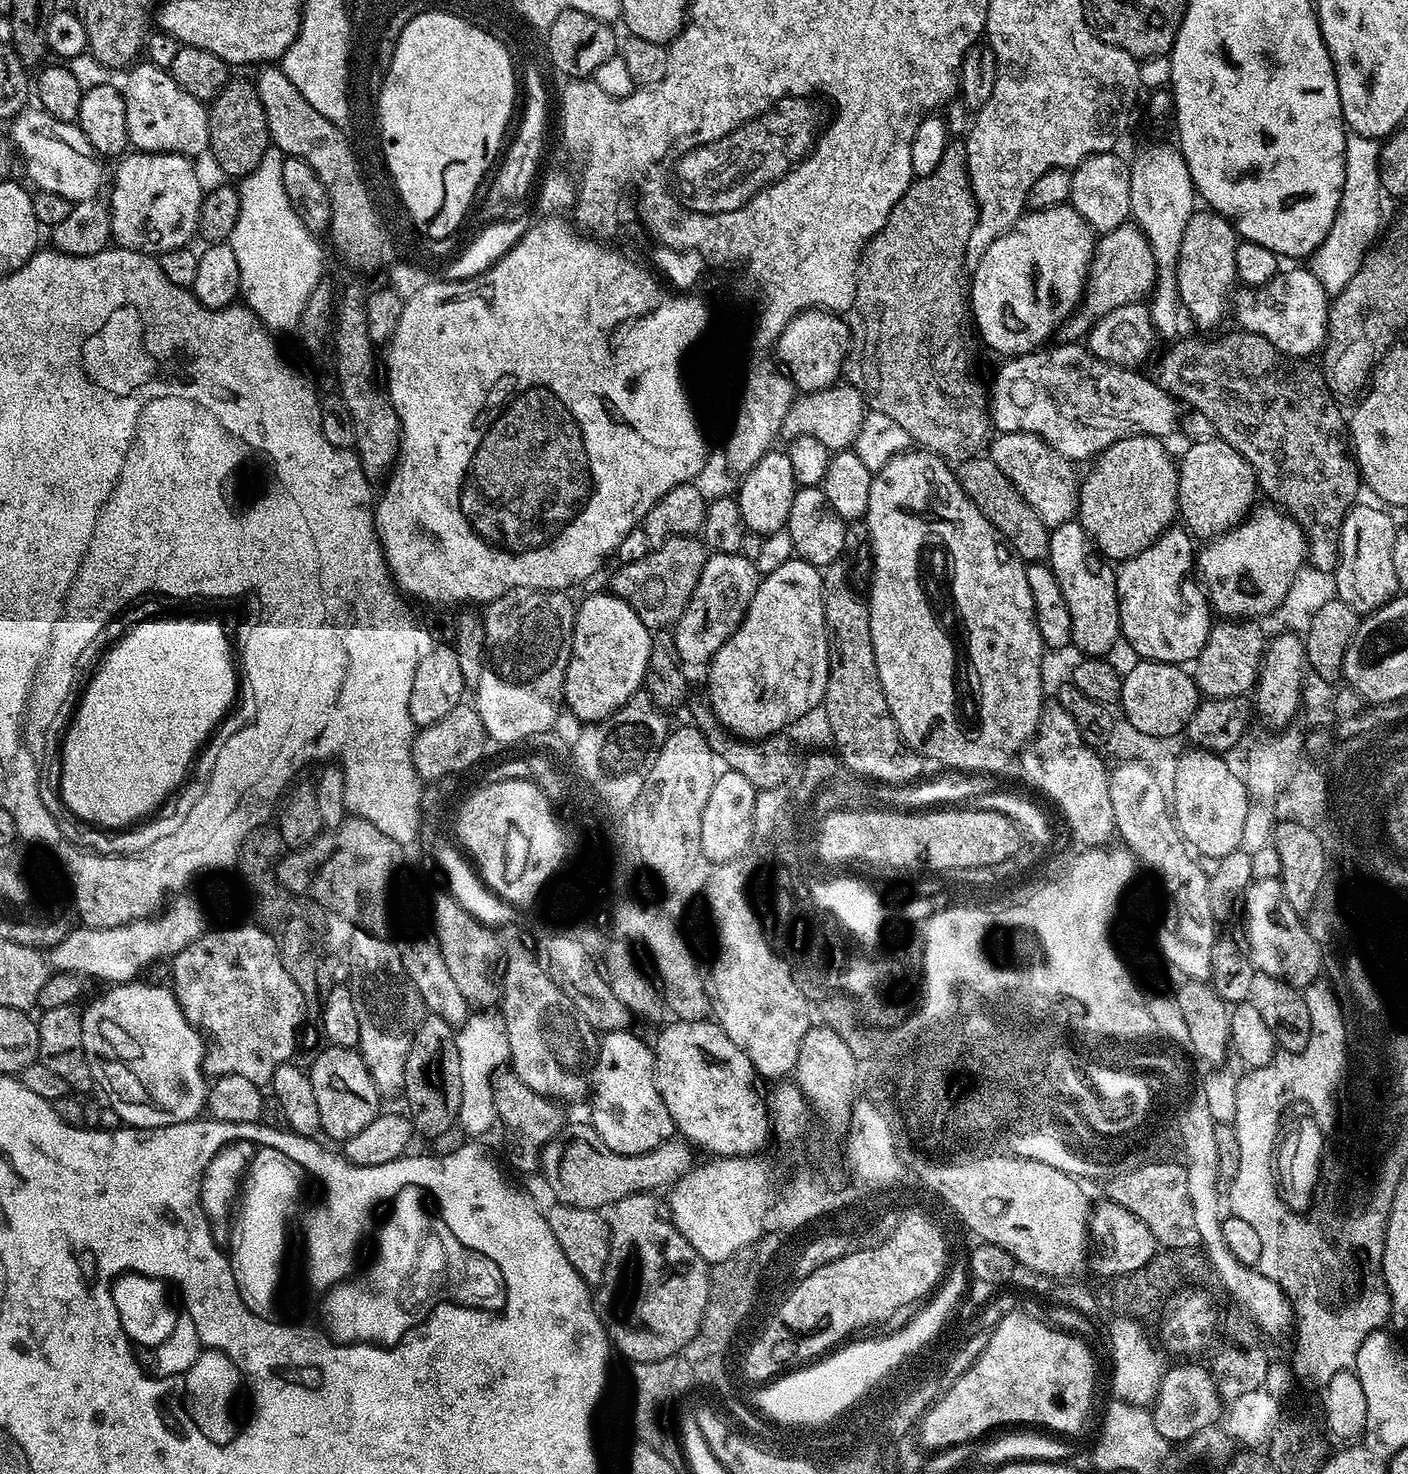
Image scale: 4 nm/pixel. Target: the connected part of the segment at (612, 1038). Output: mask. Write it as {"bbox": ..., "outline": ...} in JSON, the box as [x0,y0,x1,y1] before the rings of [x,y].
{"bbox":[590,1030,676,1156],"outline":[[[631,1030],[605,1031],[603,1035],[599,1037],[594,1063],[590,1069],[590,1096],[592,1092],[591,1126],[597,1131],[597,1134],[602,1138],[602,1141],[606,1142],[606,1146],[608,1146],[610,1150],[617,1151],[618,1154],[624,1156],[646,1154],[647,1151],[654,1150],[660,1143],[665,1143],[668,1140],[673,1139],[674,1133],[676,1132],[676,1124],[670,1118],[670,1114],[666,1110],[666,1106],[662,1102],[662,1098],[656,1089],[656,1058],[653,1049],[649,1047],[649,1045],[647,1048],[647,1046],[630,1031]]]}

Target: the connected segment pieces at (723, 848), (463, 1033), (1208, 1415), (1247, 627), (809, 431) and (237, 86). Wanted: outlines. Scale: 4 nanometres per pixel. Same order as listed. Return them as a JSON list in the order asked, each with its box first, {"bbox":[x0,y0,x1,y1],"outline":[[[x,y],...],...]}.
[{"bbox":[700,770,758,865],"outline":[[[724,770],[717,775],[714,790],[710,790],[710,799],[706,801],[706,810],[702,810],[702,838],[700,847],[713,865],[725,864],[735,856],[743,855],[752,844],[753,831],[757,827],[756,796],[758,790],[743,774]]]},{"bbox":[455,1010,510,1138],"outline":[[[476,1010],[459,1025],[455,1035],[461,1066],[461,1104],[455,1123],[465,1137],[480,1138],[476,1136],[486,1135],[492,1124],[494,1128],[492,1075],[510,1060],[506,1022],[499,1011]]]},{"bbox":[1150,1362,1222,1442],"outline":[[[1180,1362],[1177,1368],[1170,1367],[1163,1373],[1156,1401],[1151,1405],[1150,1411],[1154,1418],[1154,1426],[1158,1434],[1169,1442],[1183,1440],[1188,1442],[1200,1431],[1215,1425],[1221,1419],[1222,1401],[1216,1389],[1216,1380],[1211,1371],[1196,1362]]]},{"bbox":[1194,622,1266,700],"outline":[[[1216,622],[1213,623],[1210,634],[1206,638],[1206,646],[1196,655],[1194,661],[1194,679],[1197,688],[1205,697],[1213,700],[1222,698],[1243,697],[1255,689],[1256,681],[1260,679],[1260,664],[1264,661],[1266,635],[1256,622]]]},{"bbox":[779,382,866,450],"outline":[[[837,382],[830,388],[797,395],[796,401],[782,418],[779,439],[787,442],[799,436],[818,438],[830,450],[848,450],[856,443],[856,436],[864,421],[866,401],[864,395],[847,382]]]},{"bbox":[208,79,270,177],"outline":[[[229,79],[228,85],[210,101],[208,108],[208,146],[210,156],[216,159],[217,166],[228,176],[246,177],[256,169],[258,162],[262,162],[262,154],[266,154],[266,150],[270,147],[270,137],[266,126],[266,110],[262,110],[262,102],[258,98],[255,83],[251,79]]]}]

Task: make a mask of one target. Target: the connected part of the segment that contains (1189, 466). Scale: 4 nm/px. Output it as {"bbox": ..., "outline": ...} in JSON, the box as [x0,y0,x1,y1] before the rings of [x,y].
{"bbox":[1178,438,1258,537],"outline":[[[1214,438],[1210,442],[1192,442],[1187,446],[1189,448],[1185,450],[1184,457],[1178,460],[1179,519],[1184,519],[1183,523],[1197,537],[1218,536],[1236,527],[1253,507],[1252,499],[1258,496],[1256,472],[1246,458],[1242,458],[1242,454],[1238,454],[1238,450],[1234,450],[1225,440]]]}

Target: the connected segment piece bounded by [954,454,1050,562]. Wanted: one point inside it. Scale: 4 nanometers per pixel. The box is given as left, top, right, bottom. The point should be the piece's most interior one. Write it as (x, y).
(997, 499)

